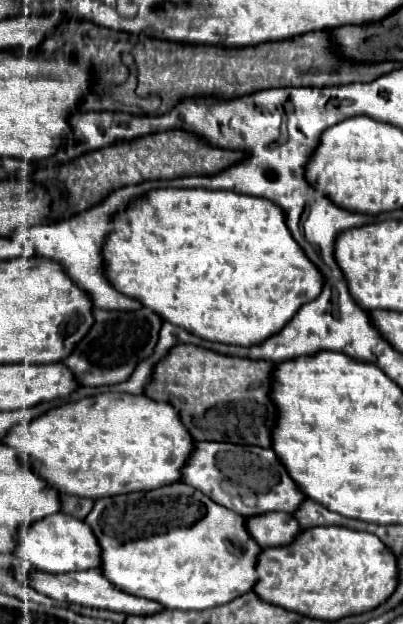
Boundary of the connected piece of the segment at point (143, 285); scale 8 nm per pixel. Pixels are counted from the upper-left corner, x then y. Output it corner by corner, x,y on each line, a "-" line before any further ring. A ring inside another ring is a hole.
207,188
151,190
151,192
145,192
143,196
133,198
125,210
115,212
115,216
111,220
109,236
105,236
105,242
103,242
103,274
111,282
111,286
115,286
115,290
123,292
125,296
129,296
133,300
139,300
143,306
147,306
155,314
159,314
163,320
167,320
175,326
181,326
199,338
205,338
211,342
223,342
223,344
237,344
237,346
253,346
253,344
259,344
265,338
277,334
305,302
311,302
315,296
319,296
319,292
321,292
319,286
323,284
321,272
315,268
313,262
309,262
307,256
303,256
303,250
299,248
299,244
295,244
289,228
285,226
285,216
279,206
275,206
263,198
243,196
243,194
235,194
235,192
223,192
223,190
207,190

